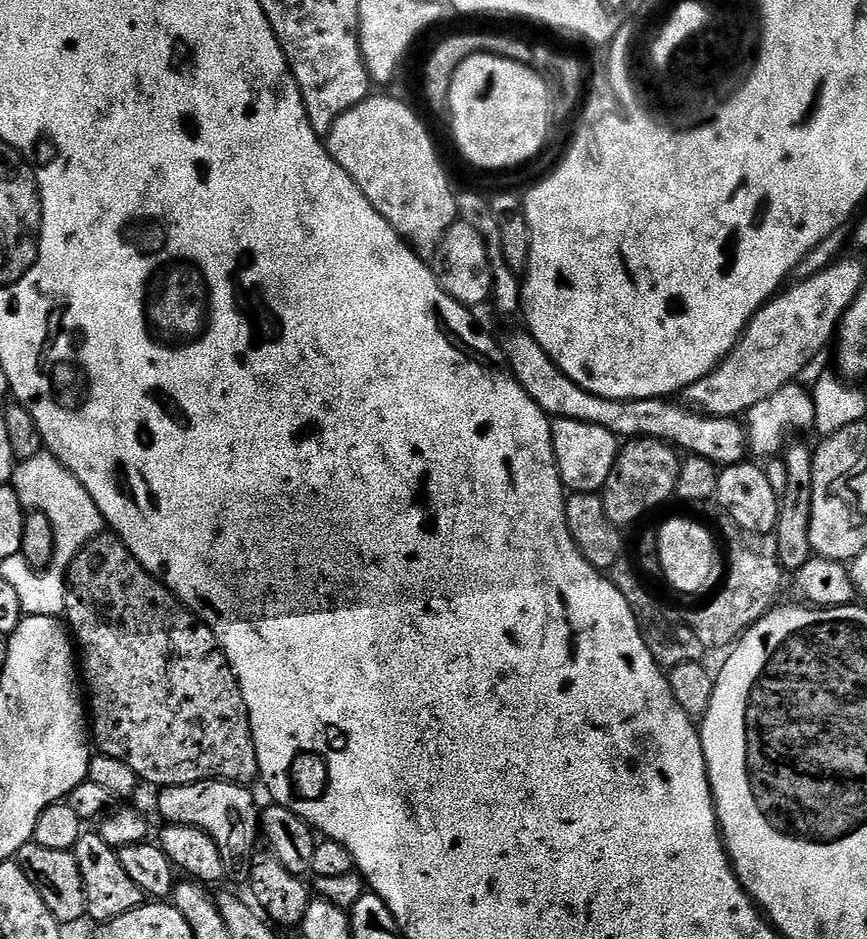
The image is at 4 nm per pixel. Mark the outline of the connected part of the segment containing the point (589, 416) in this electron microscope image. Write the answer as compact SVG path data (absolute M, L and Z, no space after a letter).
M526 330L510 333L502 340L502 351L507 367L522 386L522 390L526 390L530 398L534 398L536 405L549 418L590 422L590 426L602 426L602 430L610 430L610 434L618 438L662 440L681 453L706 458L720 468L745 463L749 455L748 430L739 419L731 416L705 416L683 403L672 404L676 402L668 398L615 400L590 394L582 390L578 382L570 379Z

